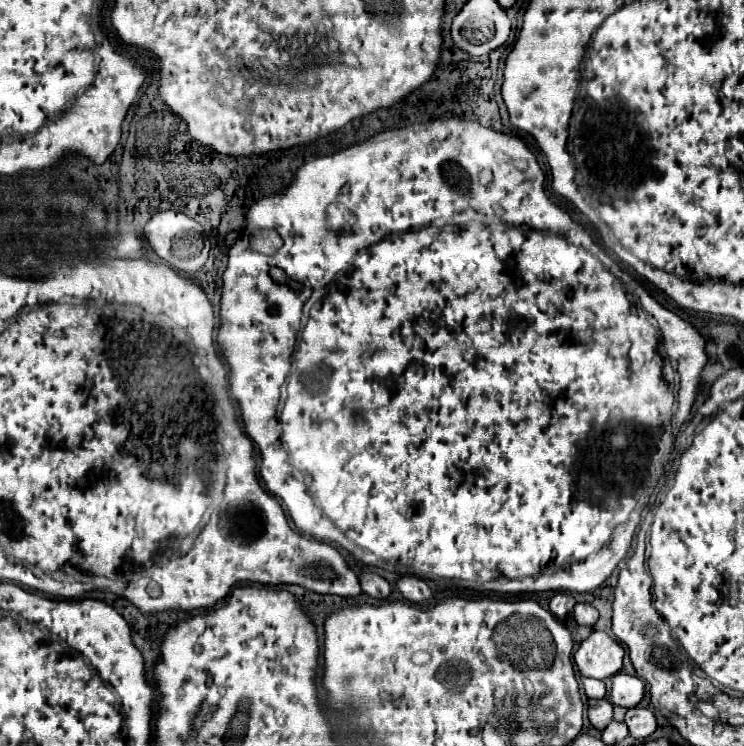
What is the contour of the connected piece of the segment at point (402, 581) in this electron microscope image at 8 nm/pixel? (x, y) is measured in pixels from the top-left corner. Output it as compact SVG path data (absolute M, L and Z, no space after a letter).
M401 576L397 580L397 590L411 602L425 602L431 598L429 586L417 576Z

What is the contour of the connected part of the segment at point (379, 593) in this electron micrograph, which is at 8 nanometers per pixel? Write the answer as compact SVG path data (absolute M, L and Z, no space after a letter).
M361 572L359 574L359 584L363 588L363 592L367 592L369 596L373 598L387 598L389 592L391 592L391 586L385 578L381 578L379 574L375 572Z

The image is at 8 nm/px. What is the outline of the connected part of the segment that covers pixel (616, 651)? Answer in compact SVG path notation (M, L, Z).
M593 632L587 640L581 642L573 658L581 676L605 680L621 670L623 654L625 650L621 644L615 642L609 634Z

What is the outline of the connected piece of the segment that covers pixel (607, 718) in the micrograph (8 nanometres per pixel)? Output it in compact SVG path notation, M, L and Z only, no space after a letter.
M589 700L589 722L597 728L603 730L611 720L613 720L613 706L609 700Z

